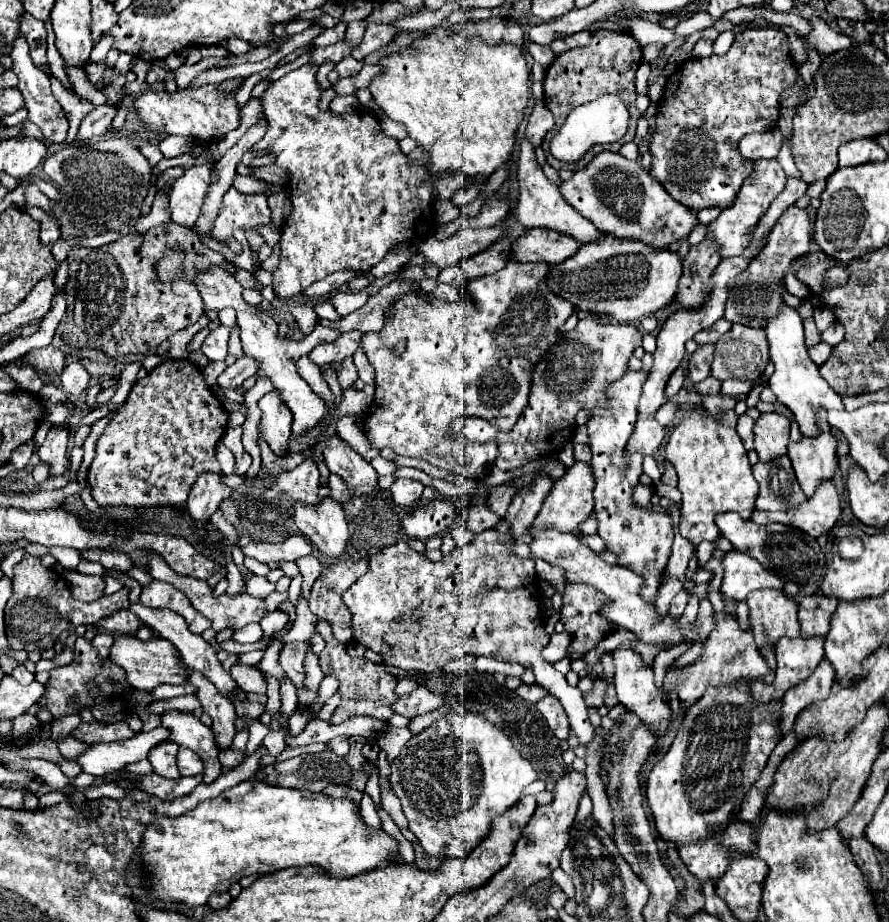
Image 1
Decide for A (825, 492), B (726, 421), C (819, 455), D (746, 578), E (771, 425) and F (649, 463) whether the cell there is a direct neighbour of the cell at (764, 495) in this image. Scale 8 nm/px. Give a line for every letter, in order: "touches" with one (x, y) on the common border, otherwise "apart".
A: touches (780, 509)
B: touches (757, 485)
C: touches (795, 476)
D: apart
E: touches (773, 458)
F: apart

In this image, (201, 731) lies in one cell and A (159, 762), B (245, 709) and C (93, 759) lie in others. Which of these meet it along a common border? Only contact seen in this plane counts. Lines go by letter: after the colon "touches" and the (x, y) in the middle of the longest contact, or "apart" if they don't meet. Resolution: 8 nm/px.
A: touches (173, 742)
B: apart
C: touches (166, 730)

